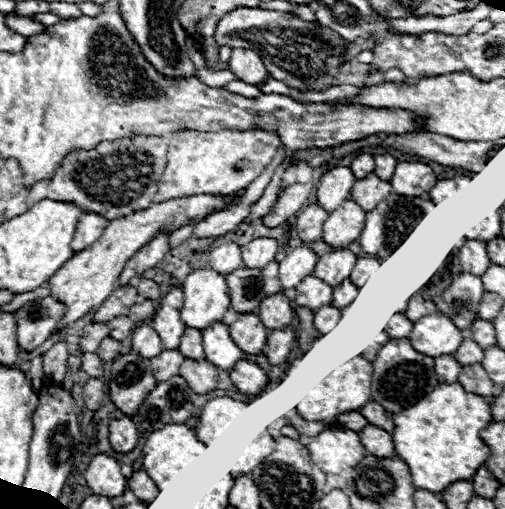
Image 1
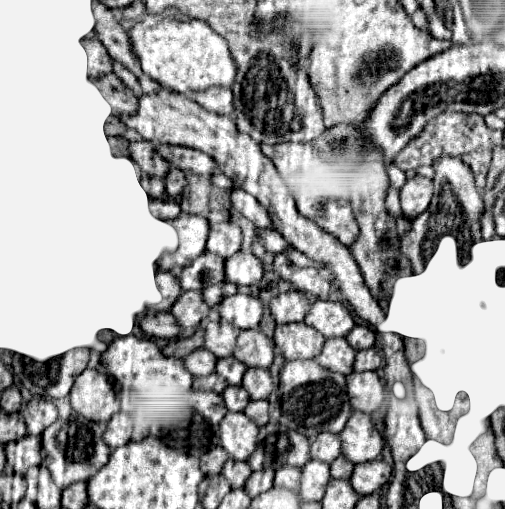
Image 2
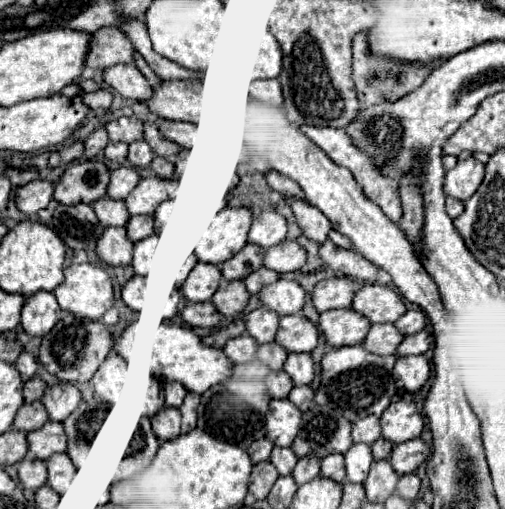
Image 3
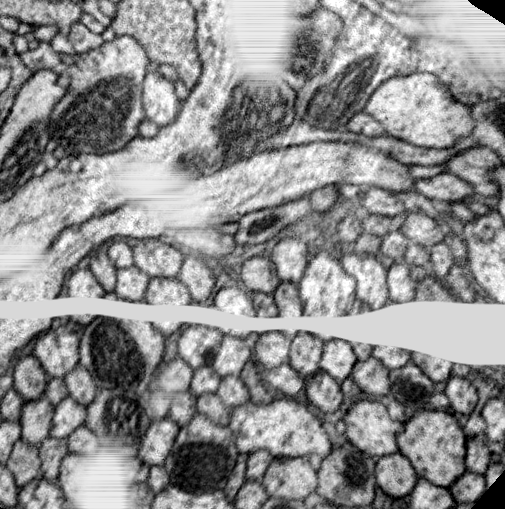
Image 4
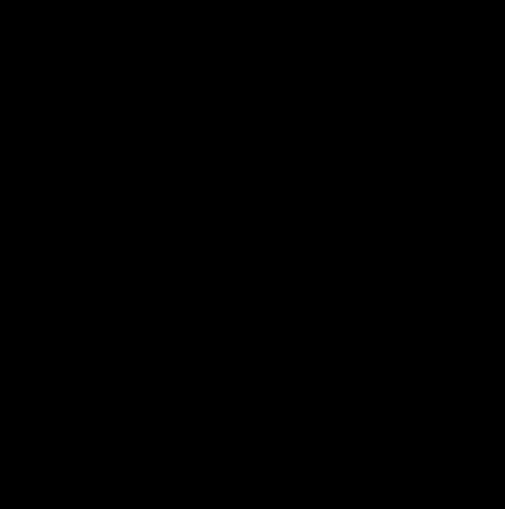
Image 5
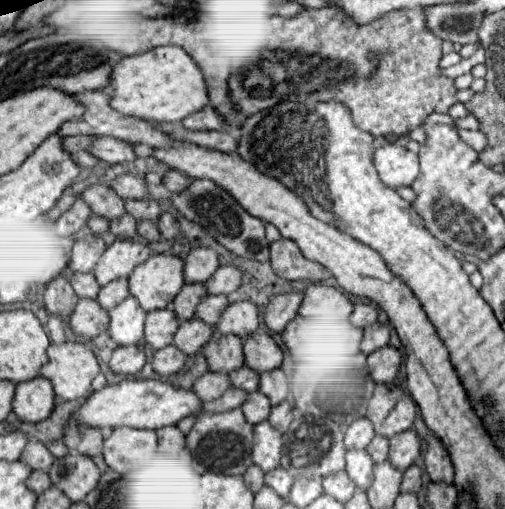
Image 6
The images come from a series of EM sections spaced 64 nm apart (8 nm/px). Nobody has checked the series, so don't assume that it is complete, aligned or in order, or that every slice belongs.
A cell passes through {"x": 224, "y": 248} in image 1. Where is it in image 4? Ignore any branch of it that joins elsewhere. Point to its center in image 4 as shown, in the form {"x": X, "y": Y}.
{"x": 290, "y": 258}

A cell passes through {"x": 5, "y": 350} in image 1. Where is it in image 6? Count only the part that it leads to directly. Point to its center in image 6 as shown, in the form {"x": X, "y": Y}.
{"x": 99, "y": 120}

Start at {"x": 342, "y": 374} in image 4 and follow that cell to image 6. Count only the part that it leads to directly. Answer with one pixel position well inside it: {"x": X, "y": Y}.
{"x": 127, "y": 320}

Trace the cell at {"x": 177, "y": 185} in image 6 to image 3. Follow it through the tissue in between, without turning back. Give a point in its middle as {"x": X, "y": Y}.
{"x": 283, "y": 185}

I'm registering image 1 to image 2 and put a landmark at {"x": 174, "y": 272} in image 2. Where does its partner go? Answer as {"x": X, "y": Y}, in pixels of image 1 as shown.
{"x": 234, "y": 319}

